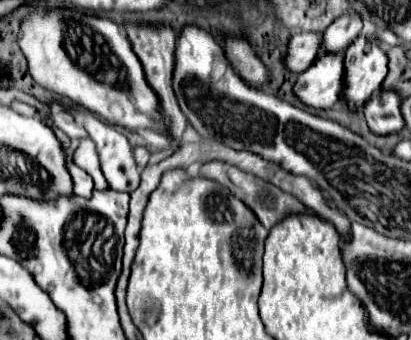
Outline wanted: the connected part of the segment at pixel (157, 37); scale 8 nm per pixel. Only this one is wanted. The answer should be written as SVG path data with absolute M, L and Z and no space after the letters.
M126 25L126 31L128 31L128 39L130 39L130 43L132 43L134 53L138 55L138 59L140 59L142 65L144 65L146 79L148 79L148 83L152 85L152 89L158 93L158 97L160 97L160 105L162 105L164 113L166 113L168 119L170 119L172 139L174 139L174 141L180 141L184 129L188 127L188 119L186 119L184 113L180 111L178 101L176 101L174 91L172 91L172 67L174 67L176 35L172 33L170 27L144 27L144 25L136 27L136 25Z

